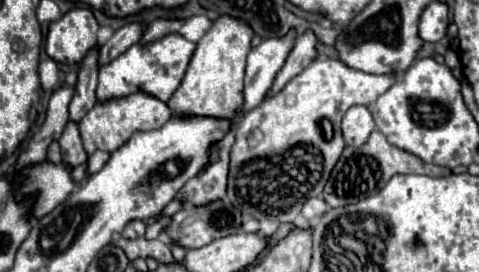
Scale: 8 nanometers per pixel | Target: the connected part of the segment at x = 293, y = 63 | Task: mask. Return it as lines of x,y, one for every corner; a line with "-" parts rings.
306,31
304,35
296,37
294,47
292,47
292,51
290,51
284,67
280,69
280,73
276,75
276,79
272,83
272,89
270,89
272,95
280,93
284,89
284,85
292,77
296,77
300,71
304,71
304,67
308,67
308,63
314,61
314,57
316,57
316,43
318,41
316,41
316,37
314,37
312,31

